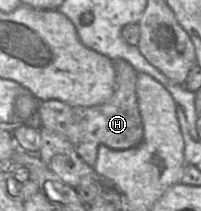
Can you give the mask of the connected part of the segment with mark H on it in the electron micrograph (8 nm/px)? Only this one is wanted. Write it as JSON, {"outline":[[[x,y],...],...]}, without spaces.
{"outline":[[[111,59],[115,69],[115,85],[111,98],[105,103],[91,106],[71,106],[59,100],[39,103],[38,112],[42,127],[64,137],[71,142],[79,157],[94,167],[98,148],[105,145],[112,149],[129,149],[143,140],[144,128],[136,95],[137,72],[124,59]]]}

